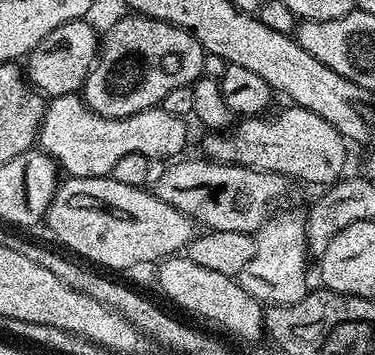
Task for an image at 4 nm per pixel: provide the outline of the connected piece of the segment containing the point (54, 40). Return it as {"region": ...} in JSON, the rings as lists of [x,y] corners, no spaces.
{"region":[[[86,19],[69,21],[56,27],[56,31],[48,31],[48,35],[44,35],[44,39],[40,39],[40,43],[36,43],[34,50],[25,58],[24,72],[30,84],[47,98],[78,93],[85,83],[100,44],[99,34],[94,34],[88,22]]]}

